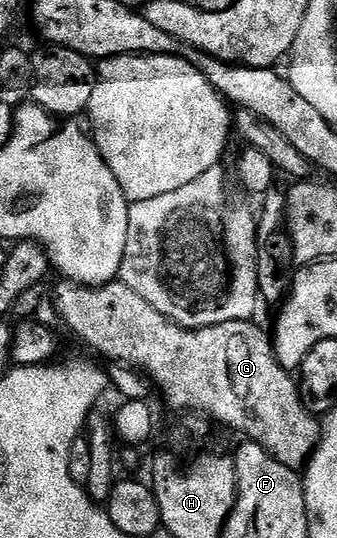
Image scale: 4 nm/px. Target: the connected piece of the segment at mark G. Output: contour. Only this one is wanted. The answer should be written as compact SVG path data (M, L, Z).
M66 278L58 281L60 284L55 288L55 306L58 314L63 318L68 328L91 349L101 354L103 357L113 360L112 363L120 364L126 367L133 367L140 370L148 381L163 395L163 400L171 408L176 408L180 414L202 414L204 417L214 419L219 424L224 424L227 428L232 428L235 432L240 432L243 438L246 438L252 444L260 444L269 454L273 454L273 458L277 458L277 462L281 462L285 466L296 470L302 469L311 456L315 453L315 447L319 444L319 434L321 431L320 421L314 412L309 411L303 405L303 399L299 397L299 386L296 377L292 375L288 369L281 366L281 362L277 362L275 357L275 346L272 337L262 328L261 325L255 324L254 319L238 320L237 322L221 322L217 326L209 326L208 328L183 328L179 324L175 324L169 318L165 318L165 314L161 314L161 310L156 310L153 306L149 306L137 291L131 290L129 286L122 282L112 282L109 284L75 284Z

